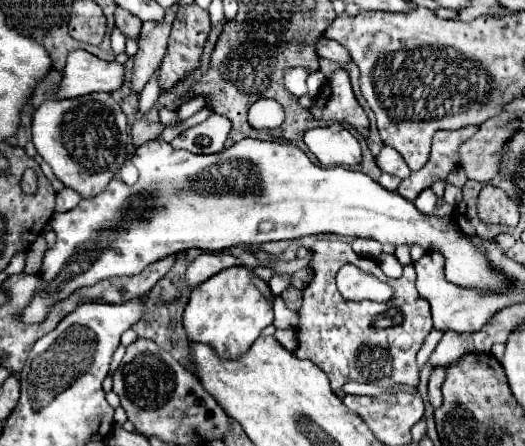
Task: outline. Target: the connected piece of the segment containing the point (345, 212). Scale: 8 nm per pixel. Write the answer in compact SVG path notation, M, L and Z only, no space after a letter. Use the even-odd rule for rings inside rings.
M154 139L154 141L148 141L148 143L144 143L144 145L140 145L138 149L136 149L136 153L132 155L132 159L130 159L130 163L134 165L134 167L138 167L138 171L140 171L140 177L138 177L138 181L134 183L134 185L126 185L118 175L108 183L108 187L102 191L102 193L98 193L98 195L94 195L94 197L90 197L90 199L82 199L78 205L76 205L76 209L70 209L70 211L66 211L66 213L54 213L54 217L52 217L52 221L50 221L50 225L52 225L52 229L56 231L56 245L54 247L50 247L50 249L46 249L46 253L44 253L44 261L42 261L42 269L40 269L40 275L42 275L42 287L40 287L40 293L34 297L34 301L22 311L22 321L26 321L26 323L34 323L34 321L42 321L42 317L46 317L46 313L48 313L48 307L54 303L54 301L58 301L58 299L62 299L62 297L68 297L74 289L78 289L78 287L82 287L82 285L94 285L94 283L98 283L98 281L102 281L102 279L110 279L110 277L116 277L116 275L138 275L138 273L142 273L148 265L152 265L154 261L158 261L158 259L164 259L164 257L168 257L168 255L174 255L174 253L178 253L178 251L184 251L184 249L190 249L190 247L198 247L198 249L204 249L204 251L222 251L222 249L228 249L228 247L234 247L234 245L258 245L258 243L268 243L268 241L280 241L280 239L296 239L296 237L302 237L302 235L312 235L312 233L338 233L338 235L352 235L352 237L372 237L372 239L376 239L376 241L380 241L380 243L394 243L394 245L422 245L424 249L432 249L432 251L442 251L442 255L446 257L446 279L448 281L452 281L452 283L456 283L456 285L470 285L470 289L478 289L478 291L504 291L506 289L506 279L502 277L502 275L498 275L498 273L494 273L492 269L490 269L490 265L488 265L488 259L486 259L486 255L480 251L480 249L476 249L468 239L466 239L466 235L458 229L458 225L454 225L454 219L452 217L436 217L436 215L424 215L424 213L420 213L416 207L414 207L414 203L410 203L410 201L406 201L406 199L402 199L398 193L392 193L392 191L386 191L380 183L376 183L374 179L370 179L368 175L364 175L364 173L358 173L358 171L350 171L350 169L344 169L344 167L318 167L318 165L314 165L312 161L310 161L310 157L304 153L304 151L300 151L296 145L290 145L290 143L270 143L270 141L258 141L258 139L242 139L242 141L238 141L238 143L234 143L232 147L228 147L228 149L224 149L224 151L220 151L220 153L214 153L214 155L194 155L194 153L188 153L188 151L180 151L180 149L172 149L166 141L162 141L162 139ZM228 159L248 159L248 161L252 161L254 165L256 165L256 175L258 175L258 183L252 184L253 189L250 187L251 184L248 184L243 190L243 192L238 192L232 190L232 188L229 188L230 190L225 190L225 186L219 187L219 186L214 186L213 188L202 188L200 186L200 182L204 177L206 177L206 169L210 167L210 165L216 165L216 163L222 163L222 161L228 161ZM184 191L192 191L192 207L184 207L184 209L180 209L178 207L178 211L174 209L168 209L168 207L164 207L164 209L156 209L156 203L158 201L182 201L182 199L168 199L168 195L184 195ZM136 193L150 193L150 195L154 195L154 199L156 199L156 203L154 203L154 209L152 209L152 213L150 215L146 215L144 219L146 219L146 235L116 235L116 233L110 233L110 235L104 235L102 231L120 231L120 229L124 229L126 227L126 223L128 221L124 221L124 211L126 211L126 203L128 203L128 199L132 197L132 195L136 195Z

